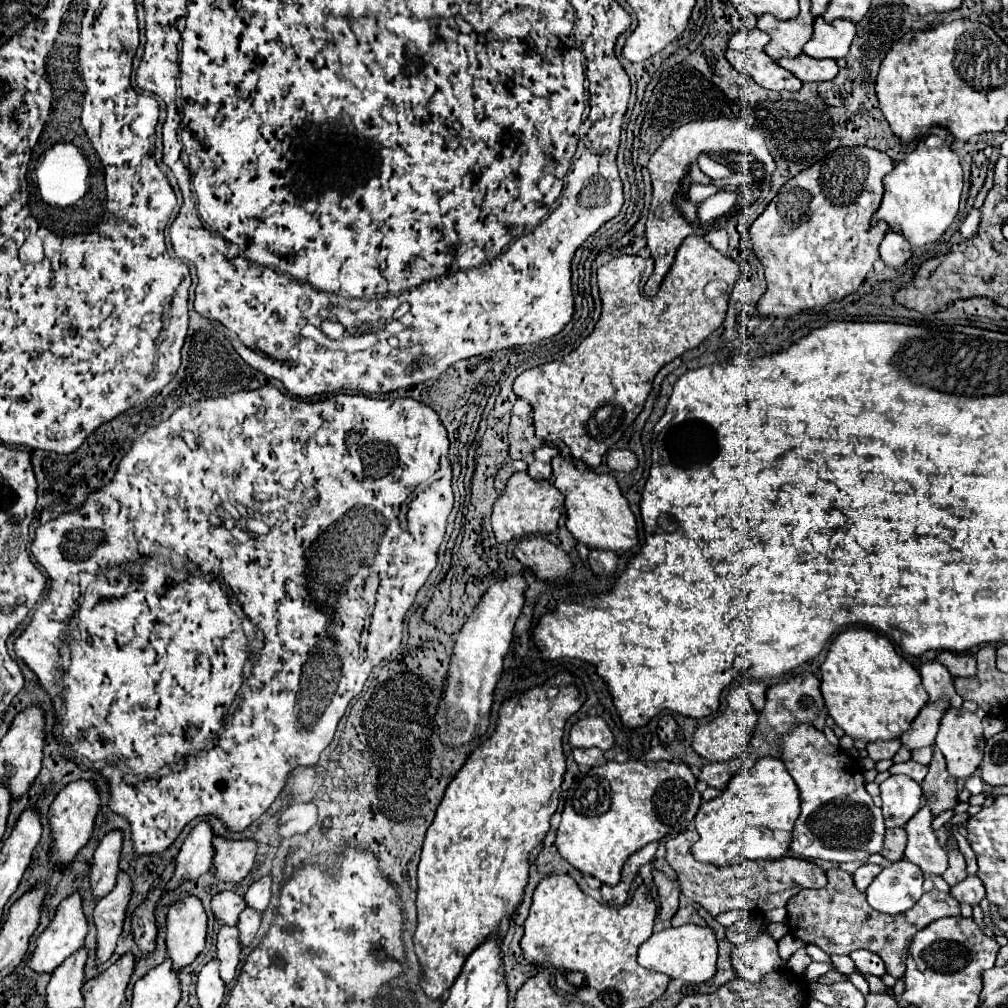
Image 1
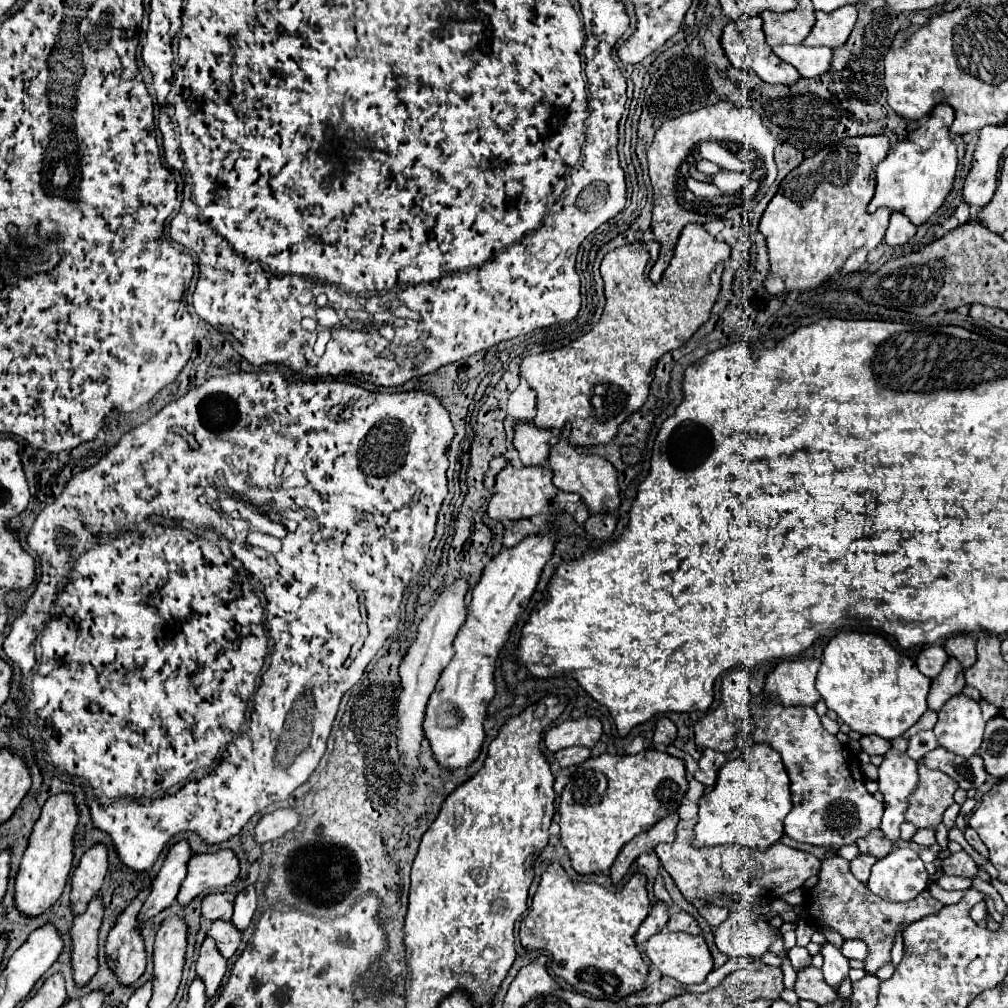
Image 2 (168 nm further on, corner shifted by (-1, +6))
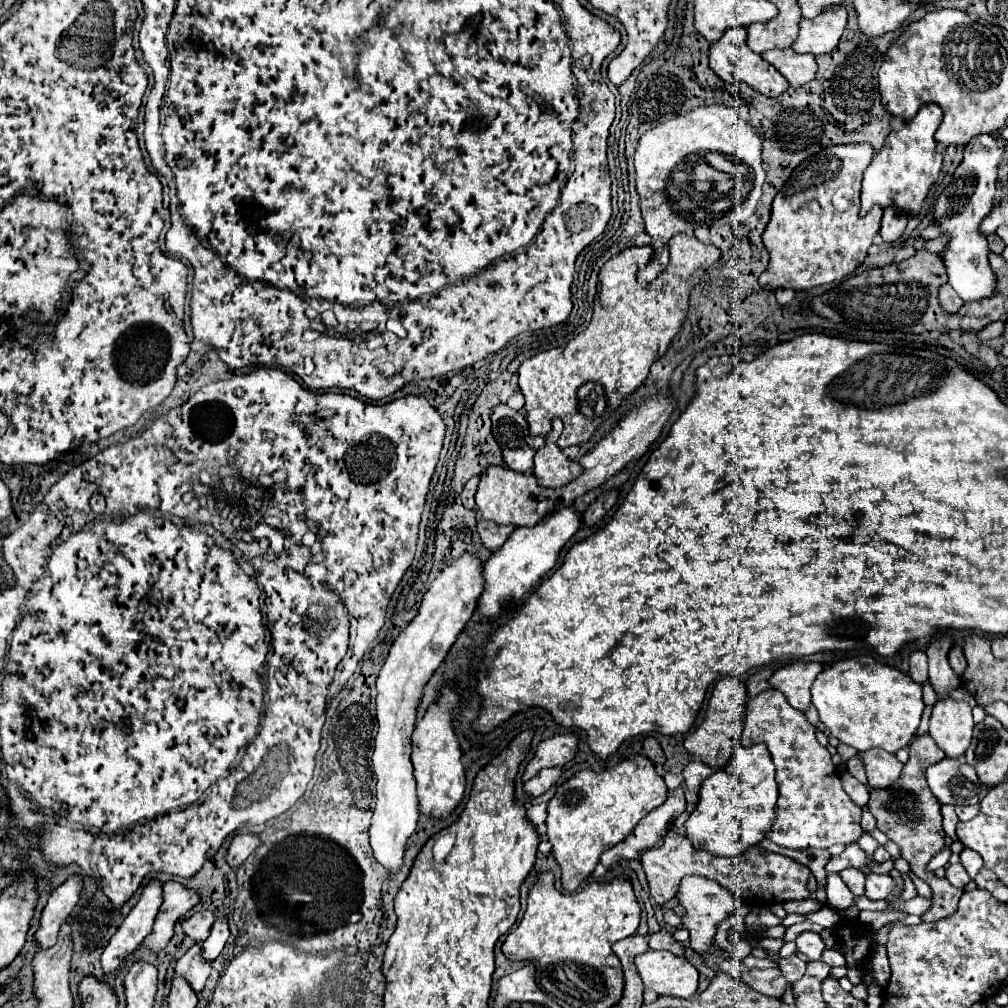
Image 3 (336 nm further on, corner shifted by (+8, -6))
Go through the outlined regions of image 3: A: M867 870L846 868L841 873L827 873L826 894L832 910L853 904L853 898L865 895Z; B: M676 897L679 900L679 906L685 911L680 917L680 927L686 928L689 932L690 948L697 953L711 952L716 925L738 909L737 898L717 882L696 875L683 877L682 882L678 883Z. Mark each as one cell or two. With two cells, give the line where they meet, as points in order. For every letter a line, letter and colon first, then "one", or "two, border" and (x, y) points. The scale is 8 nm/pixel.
A: two, border (839, 873), (838, 875), (846, 887), (856, 896)
B: one

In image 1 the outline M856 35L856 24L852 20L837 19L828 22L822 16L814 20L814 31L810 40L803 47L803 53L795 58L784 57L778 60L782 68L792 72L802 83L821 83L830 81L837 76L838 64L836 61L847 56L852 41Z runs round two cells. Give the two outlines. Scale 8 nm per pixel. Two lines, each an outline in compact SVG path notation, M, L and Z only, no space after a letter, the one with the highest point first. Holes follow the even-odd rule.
M822 16L814 20L814 31L803 47L803 53L811 58L831 58L837 61L847 56L856 35L852 20L837 19L828 22Z
M801 53L795 58L784 57L778 60L782 68L792 72L802 83L821 83L830 81L837 76L838 64L831 58L811 58Z

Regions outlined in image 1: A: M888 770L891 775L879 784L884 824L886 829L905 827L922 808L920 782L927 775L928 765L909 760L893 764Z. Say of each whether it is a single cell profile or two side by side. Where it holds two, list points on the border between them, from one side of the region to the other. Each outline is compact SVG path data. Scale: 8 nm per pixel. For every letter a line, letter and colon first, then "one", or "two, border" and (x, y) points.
A: two, border (891, 775), (897, 773), (906, 774), (919, 783)

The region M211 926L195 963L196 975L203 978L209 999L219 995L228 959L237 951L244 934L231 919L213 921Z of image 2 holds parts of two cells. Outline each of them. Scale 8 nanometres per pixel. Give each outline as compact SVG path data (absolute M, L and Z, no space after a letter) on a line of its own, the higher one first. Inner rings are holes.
M231 919L213 921L212 927L207 932L207 936L214 938L218 945L218 950L229 959L238 949L242 942L244 932L232 923Z
M210 936L206 937L199 949L195 963L196 975L203 978L208 998L216 998L228 968L228 959L218 950L217 943Z

